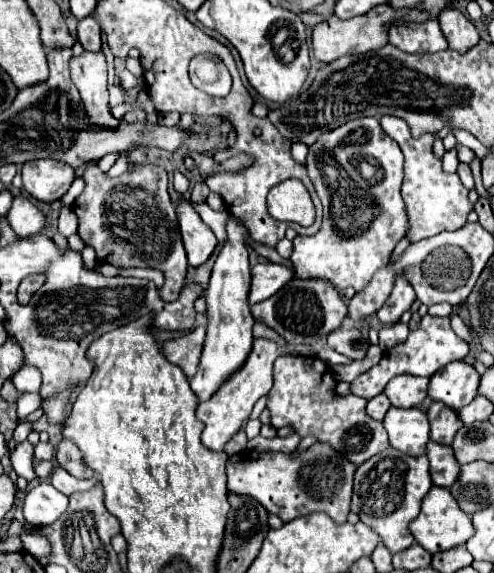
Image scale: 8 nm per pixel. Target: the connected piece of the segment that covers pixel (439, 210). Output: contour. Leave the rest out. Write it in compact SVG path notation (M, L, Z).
M391 115L381 117L381 127L389 137L393 137L399 143L405 155L405 179L401 187L401 195L409 219L405 239L409 239L409 243L415 243L429 235L437 235L441 231L455 231L463 227L467 223L467 213L473 209L467 199L469 189L465 189L457 173L443 171L443 161L433 153L433 135L423 133L423 137L415 139L411 137L407 121Z

